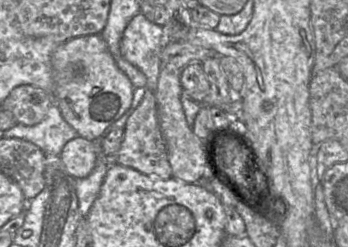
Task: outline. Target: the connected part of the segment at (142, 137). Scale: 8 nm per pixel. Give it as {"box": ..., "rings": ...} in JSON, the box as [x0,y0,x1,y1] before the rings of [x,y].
{"box":[116,91,172,179],"rings":[[[154,91],[145,92],[141,102],[128,118],[124,127],[121,147],[117,153],[116,164],[130,167],[145,175],[161,179],[172,177],[167,146],[159,125],[157,101]]]}

